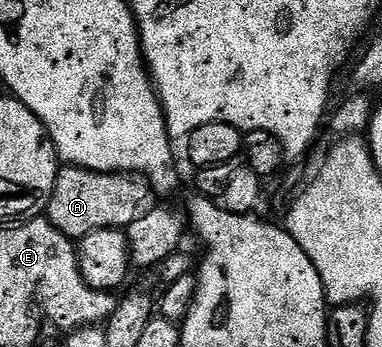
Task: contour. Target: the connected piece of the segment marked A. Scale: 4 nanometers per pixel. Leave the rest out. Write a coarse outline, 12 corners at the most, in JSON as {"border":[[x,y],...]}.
{"border":[[59,168],[45,216],[77,243],[156,208],[145,177]]}

